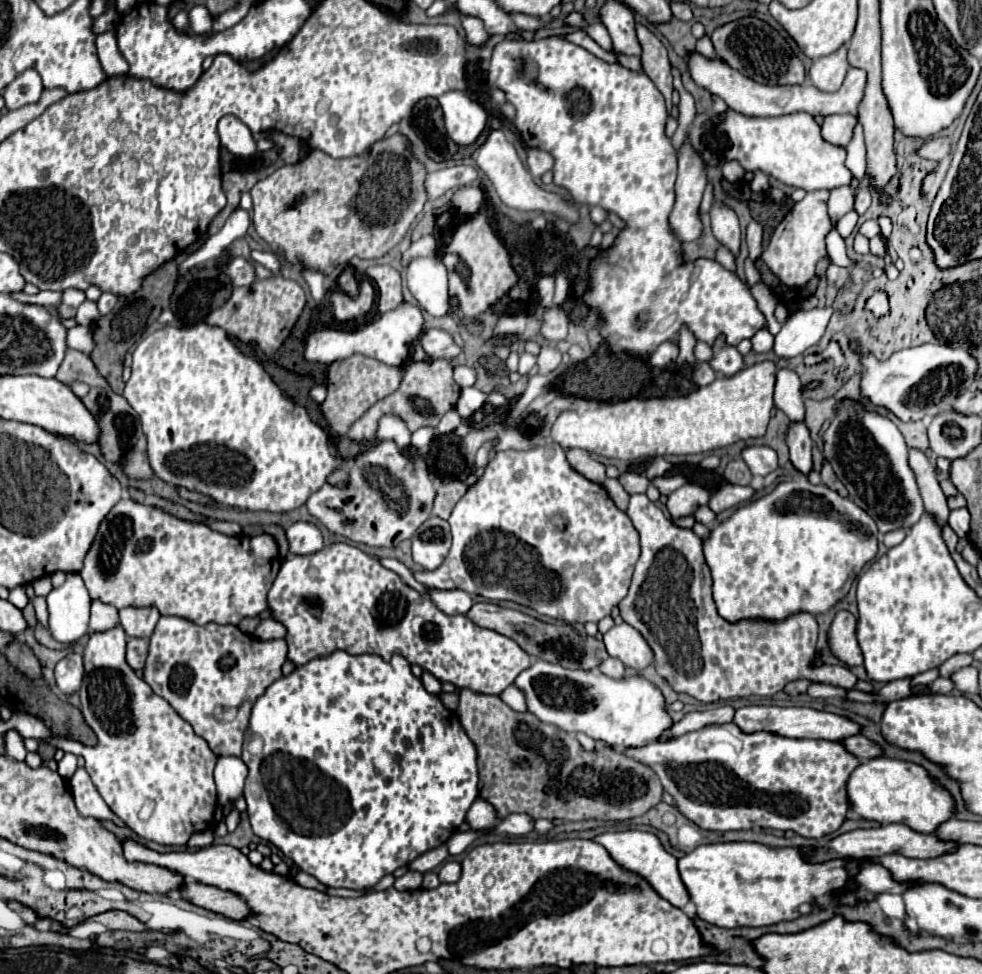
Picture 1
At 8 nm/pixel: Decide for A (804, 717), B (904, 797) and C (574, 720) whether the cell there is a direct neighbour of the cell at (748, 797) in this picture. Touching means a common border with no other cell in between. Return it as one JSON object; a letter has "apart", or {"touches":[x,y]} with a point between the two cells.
{"A":{"touches":[792,737]},"B":{"touches":[849,776]},"C":{"touches":[640,745]}}

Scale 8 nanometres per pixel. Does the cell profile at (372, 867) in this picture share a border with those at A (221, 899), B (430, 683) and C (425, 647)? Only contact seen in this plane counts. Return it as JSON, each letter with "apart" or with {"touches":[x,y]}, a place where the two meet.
{"A":"apart","B":{"touches":[425,688]},"C":{"touches":[360,654]}}

